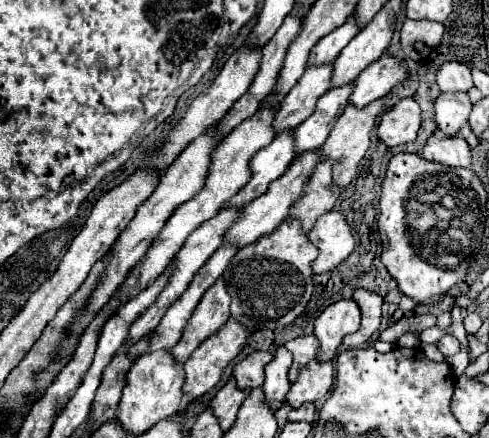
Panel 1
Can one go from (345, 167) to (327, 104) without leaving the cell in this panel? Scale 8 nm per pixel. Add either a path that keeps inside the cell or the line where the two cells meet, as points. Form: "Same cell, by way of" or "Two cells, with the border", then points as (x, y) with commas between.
Two cells, with the border (315, 150), (324, 145), (338, 117), (344, 113), (344, 109), (349, 104)

